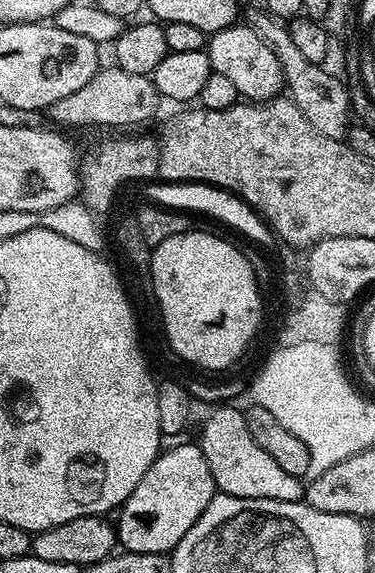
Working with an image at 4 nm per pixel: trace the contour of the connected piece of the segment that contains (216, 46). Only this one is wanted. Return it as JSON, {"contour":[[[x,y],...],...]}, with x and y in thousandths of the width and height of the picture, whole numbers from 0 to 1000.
{"contour":[[[632,40],[563,59],[549,72],[549,91],[565,126],[608,133],[624,143],[624,152],[635,152],[640,169],[664,178],[720,176],[760,154],[741,96],[731,96],[731,89],[659,42]]]}

